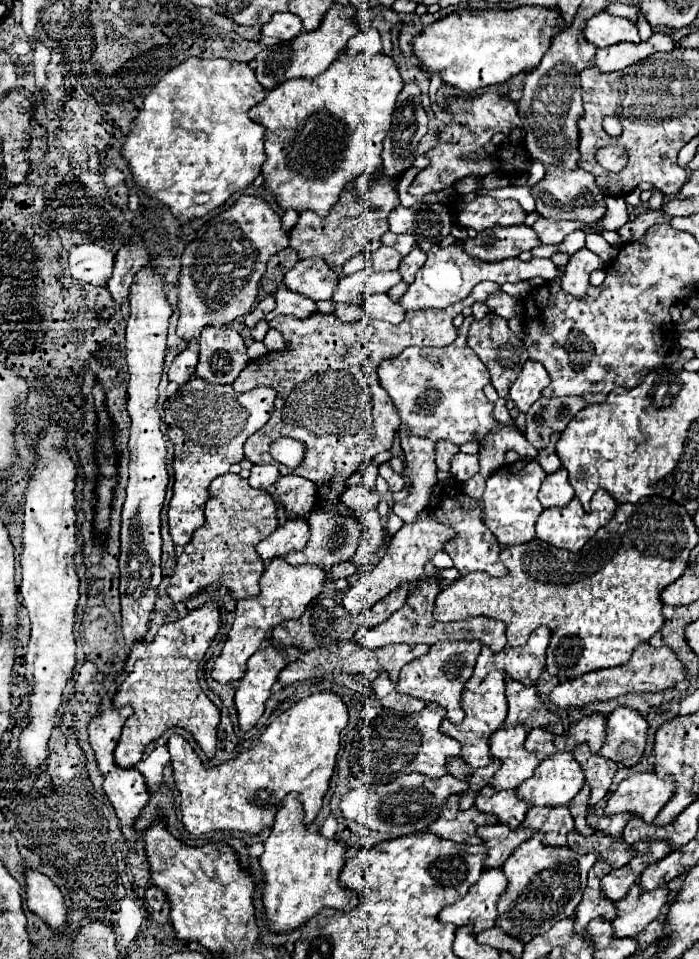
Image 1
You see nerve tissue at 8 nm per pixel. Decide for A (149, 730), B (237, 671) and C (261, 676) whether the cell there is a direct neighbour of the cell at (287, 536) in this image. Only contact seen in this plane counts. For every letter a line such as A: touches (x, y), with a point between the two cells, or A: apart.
A: apart
B: touches (274, 558)
C: apart

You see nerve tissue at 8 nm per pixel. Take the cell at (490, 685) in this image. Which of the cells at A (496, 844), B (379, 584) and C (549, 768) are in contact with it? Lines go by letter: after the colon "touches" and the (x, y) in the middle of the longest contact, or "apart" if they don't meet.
A: apart
B: apart
C: apart

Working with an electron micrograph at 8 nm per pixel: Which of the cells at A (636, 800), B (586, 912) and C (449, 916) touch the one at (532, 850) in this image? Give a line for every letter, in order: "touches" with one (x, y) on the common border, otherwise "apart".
A: apart
B: touches (585, 887)
C: touches (500, 894)

